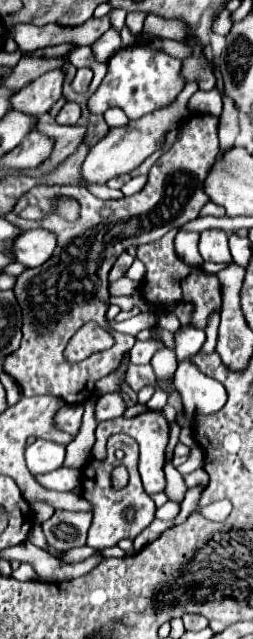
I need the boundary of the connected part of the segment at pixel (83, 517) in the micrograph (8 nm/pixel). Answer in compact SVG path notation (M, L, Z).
M56 509L54 515L42 523L44 537L54 549L72 549L86 545L86 533L92 521L90 511Z

